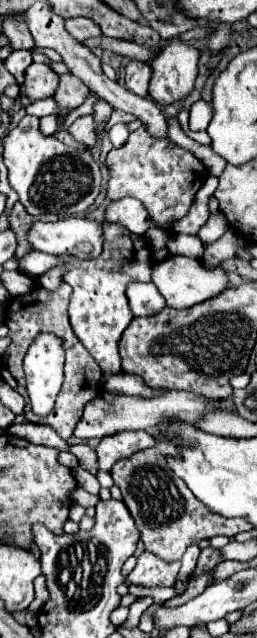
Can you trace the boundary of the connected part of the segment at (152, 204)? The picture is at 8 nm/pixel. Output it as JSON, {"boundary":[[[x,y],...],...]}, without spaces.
{"boundary":[[[145,127],[133,131],[129,141],[121,149],[111,151],[107,155],[107,165],[109,165],[107,197],[113,201],[123,197],[135,197],[143,201],[149,215],[159,225],[185,217],[195,199],[195,193],[201,189],[205,177],[209,175],[203,163],[193,153],[177,147],[171,139],[151,137]]]}

